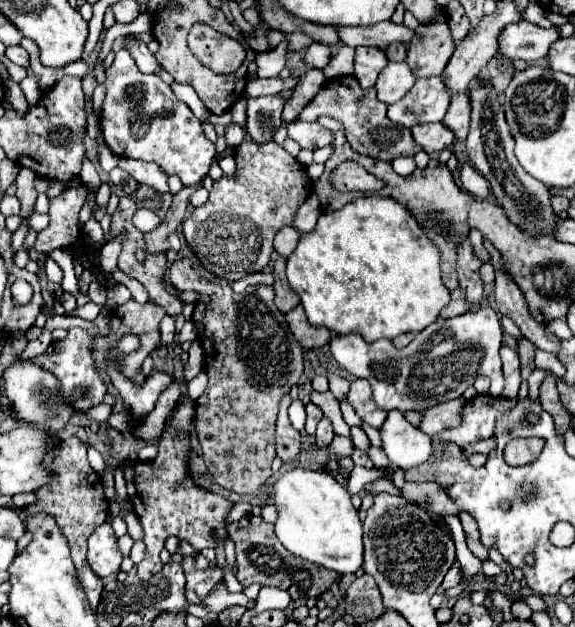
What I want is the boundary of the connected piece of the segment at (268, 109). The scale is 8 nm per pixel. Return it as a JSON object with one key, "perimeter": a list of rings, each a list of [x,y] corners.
{"perimeter":[[[279,95],[249,99],[247,105],[247,133],[251,139],[261,145],[273,141],[275,131],[281,127],[281,111],[285,101]]]}

